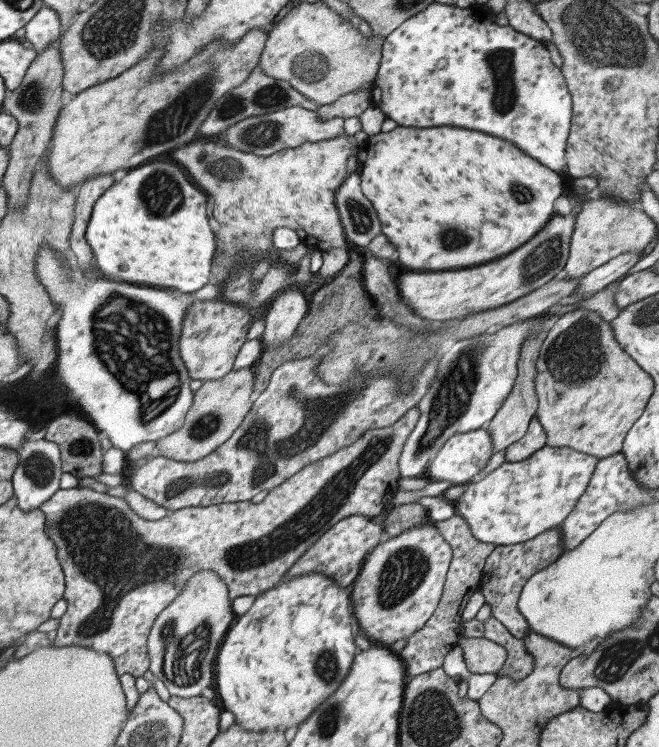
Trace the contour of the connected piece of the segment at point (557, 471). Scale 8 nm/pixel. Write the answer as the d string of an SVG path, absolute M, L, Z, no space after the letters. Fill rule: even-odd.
M543 446L526 460L506 461L477 480L470 480L464 494L454 502L455 514L460 515L482 542L508 546L523 543L541 532L558 528L584 494L600 458L570 447Z

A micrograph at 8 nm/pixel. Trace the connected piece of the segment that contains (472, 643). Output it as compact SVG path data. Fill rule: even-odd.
M487 638L458 639L457 644L463 648L463 657L468 670L476 674L497 672L503 667L507 657L506 649Z

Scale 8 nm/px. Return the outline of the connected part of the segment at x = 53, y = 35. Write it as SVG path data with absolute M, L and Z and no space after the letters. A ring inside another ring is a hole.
M46 5L23 27L26 31L24 40L31 42L37 52L44 52L47 46L57 43L65 31L58 13Z

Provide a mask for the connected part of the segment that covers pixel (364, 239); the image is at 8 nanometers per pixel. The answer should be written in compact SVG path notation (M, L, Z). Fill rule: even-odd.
M359 171L347 175L338 187L335 203L348 243L366 252L372 238L380 234L380 222L362 192Z

